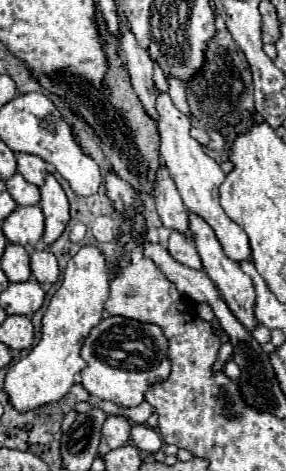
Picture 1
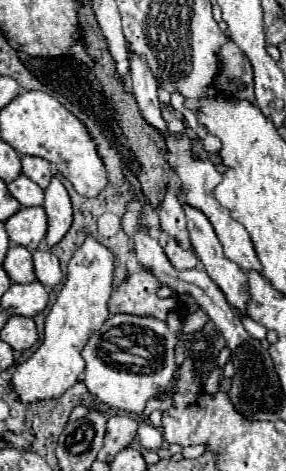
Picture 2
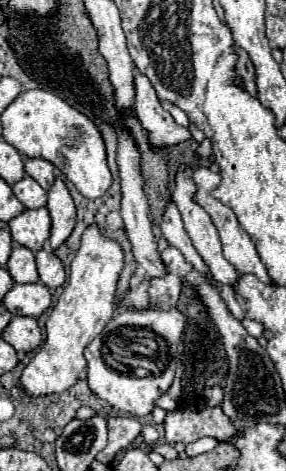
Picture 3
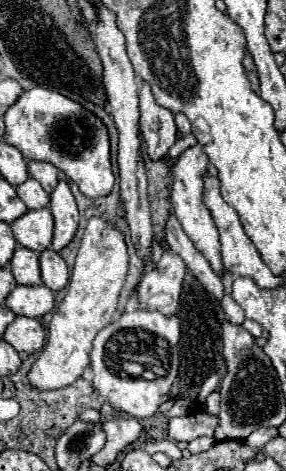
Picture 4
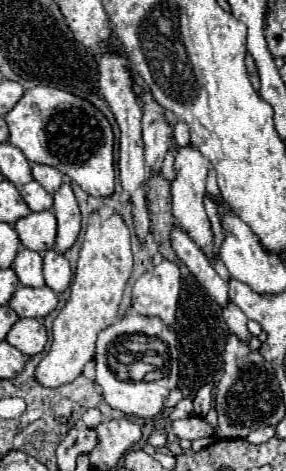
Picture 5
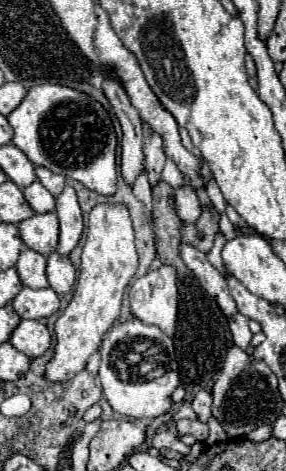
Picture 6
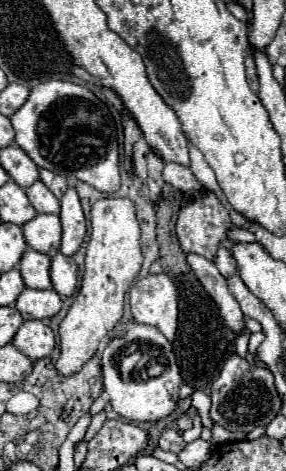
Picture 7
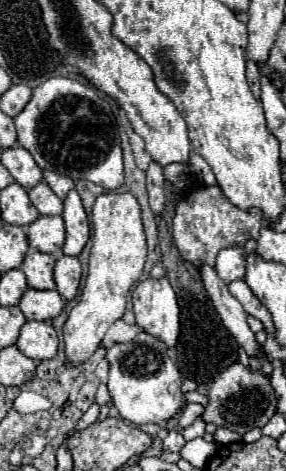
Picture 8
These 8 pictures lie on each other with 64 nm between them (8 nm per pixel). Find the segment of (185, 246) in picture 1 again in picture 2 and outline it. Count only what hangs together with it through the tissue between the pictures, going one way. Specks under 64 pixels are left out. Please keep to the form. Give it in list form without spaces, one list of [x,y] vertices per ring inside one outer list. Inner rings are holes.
[[[170,238],[170,240],[168,240],[164,252],[166,252],[168,260],[170,260],[176,268],[180,268],[180,270],[196,268],[198,262],[200,262],[198,256],[196,256],[196,252],[194,252],[194,250],[186,250],[186,248],[182,248],[182,246],[176,242],[176,238]]]

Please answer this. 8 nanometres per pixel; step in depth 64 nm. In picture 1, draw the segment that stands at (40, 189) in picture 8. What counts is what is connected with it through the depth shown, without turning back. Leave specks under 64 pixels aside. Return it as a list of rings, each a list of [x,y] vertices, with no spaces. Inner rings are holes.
[[[14,174],[12,178],[6,180],[6,188],[10,192],[10,196],[20,204],[20,206],[28,206],[28,204],[38,204],[40,200],[40,190],[38,186],[26,182],[22,178],[22,174]]]

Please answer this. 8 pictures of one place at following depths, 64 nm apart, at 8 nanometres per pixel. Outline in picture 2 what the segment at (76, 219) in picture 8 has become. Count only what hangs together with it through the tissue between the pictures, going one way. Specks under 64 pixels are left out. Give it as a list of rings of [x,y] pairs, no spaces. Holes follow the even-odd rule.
[[[56,176],[50,180],[48,188],[44,190],[44,212],[48,216],[46,244],[52,248],[64,238],[64,234],[72,224],[72,204],[66,188]]]

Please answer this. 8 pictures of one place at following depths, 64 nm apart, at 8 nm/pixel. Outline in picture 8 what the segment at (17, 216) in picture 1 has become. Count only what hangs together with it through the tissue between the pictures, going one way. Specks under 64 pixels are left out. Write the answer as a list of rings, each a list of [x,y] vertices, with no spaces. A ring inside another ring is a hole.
[[[38,216],[32,224],[26,228],[26,238],[32,248],[46,252],[46,254],[58,254],[64,246],[64,220],[62,216]]]

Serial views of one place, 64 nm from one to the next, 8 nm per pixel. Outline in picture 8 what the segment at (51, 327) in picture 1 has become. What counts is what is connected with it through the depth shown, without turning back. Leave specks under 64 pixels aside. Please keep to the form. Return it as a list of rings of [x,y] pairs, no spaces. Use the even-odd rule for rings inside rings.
[[[128,192],[100,194],[92,206],[92,248],[88,260],[88,276],[78,304],[70,310],[62,328],[66,366],[80,366],[100,346],[106,330],[122,318],[126,308],[126,294],[138,282],[146,260],[146,238],[140,222],[140,204]]]

